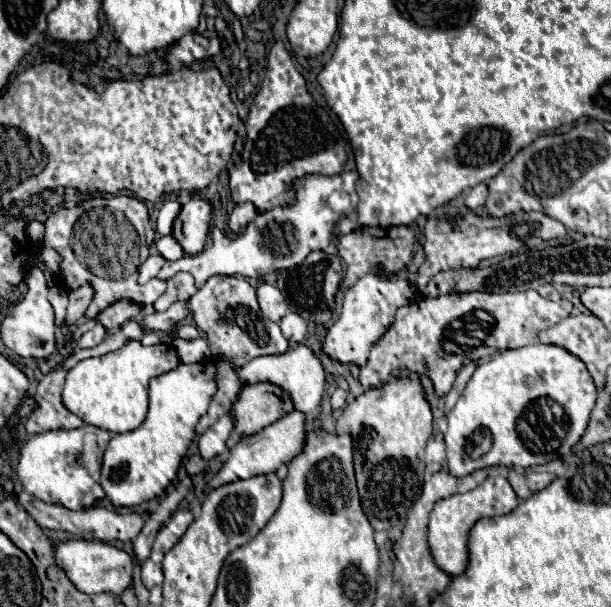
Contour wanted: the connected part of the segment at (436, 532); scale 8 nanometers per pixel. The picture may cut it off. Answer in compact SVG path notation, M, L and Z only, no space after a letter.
M501 474L489 476L483 484L479 484L471 492L453 494L449 498L439 500L435 504L435 508L431 510L431 516L429 516L429 548L431 548L431 554L435 558L435 564L451 576L463 574L467 570L467 564L469 564L467 540L469 540L469 530L473 528L473 524L481 518L507 514L507 512L515 510L517 504L519 504L517 494L513 492L507 478Z

